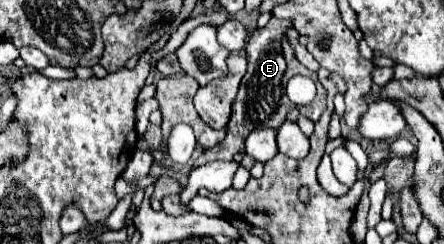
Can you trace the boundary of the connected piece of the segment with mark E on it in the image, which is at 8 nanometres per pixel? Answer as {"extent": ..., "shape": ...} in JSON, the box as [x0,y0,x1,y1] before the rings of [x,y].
{"extent":[193,17,327,169],"shape":[[[271,17],[271,21],[263,29],[257,29],[251,35],[251,39],[247,43],[247,61],[249,61],[249,67],[247,67],[245,77],[241,79],[241,87],[239,87],[237,99],[233,103],[233,115],[231,115],[229,125],[227,125],[227,135],[225,135],[225,139],[221,143],[217,143],[217,147],[205,149],[199,155],[199,159],[195,161],[193,169],[197,169],[199,165],[209,163],[213,159],[231,161],[235,153],[241,153],[245,149],[243,137],[247,137],[255,127],[273,127],[273,129],[277,129],[285,121],[287,111],[295,109],[295,105],[289,101],[289,97],[285,93],[285,85],[287,85],[287,81],[293,75],[307,75],[307,77],[311,77],[317,83],[317,95],[313,99],[313,105],[309,107],[311,121],[317,121],[321,117],[321,113],[325,111],[325,99],[327,99],[325,89],[319,85],[317,75],[313,71],[305,69],[297,61],[297,57],[293,55],[293,49],[289,45],[289,41],[285,39],[285,29],[287,27],[291,27],[291,23],[281,21],[277,17]]]}

